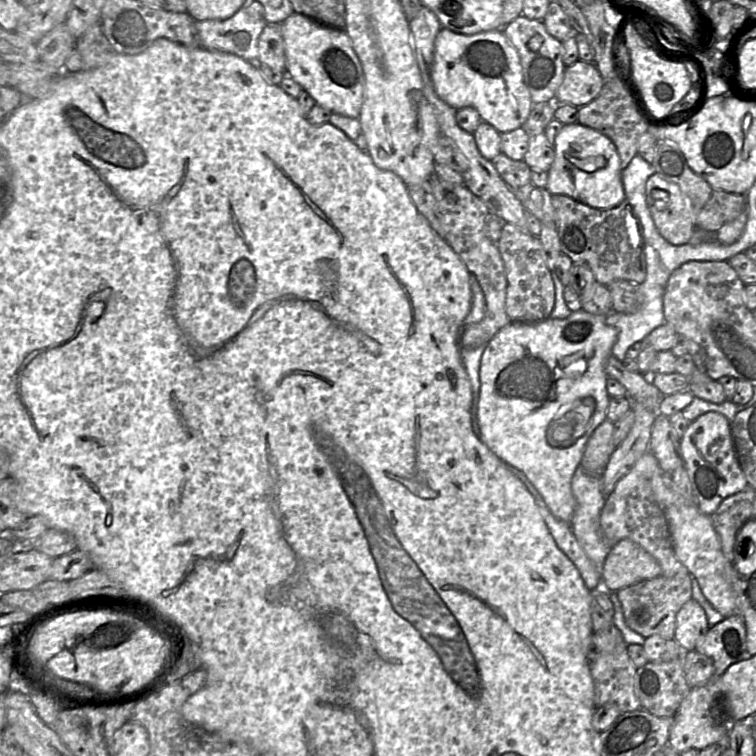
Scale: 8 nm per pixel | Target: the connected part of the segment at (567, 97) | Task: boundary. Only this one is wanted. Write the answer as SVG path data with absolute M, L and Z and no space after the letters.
M577 60L565 68L555 102L582 107L599 95L603 85L604 80L594 63Z

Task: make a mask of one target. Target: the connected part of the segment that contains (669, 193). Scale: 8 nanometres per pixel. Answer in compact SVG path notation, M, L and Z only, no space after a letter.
M657 172L646 182L646 200L661 236L673 245L690 242L696 228L691 205L679 186Z

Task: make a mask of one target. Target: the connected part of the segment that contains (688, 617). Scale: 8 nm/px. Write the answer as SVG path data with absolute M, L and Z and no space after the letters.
M696 600L686 602L676 615L674 640L684 652L695 651L698 640L703 637L710 626L704 609Z

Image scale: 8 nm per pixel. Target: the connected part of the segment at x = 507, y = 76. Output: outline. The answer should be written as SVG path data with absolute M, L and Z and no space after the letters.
M442 28L435 38L434 59L431 67L431 79L437 95L444 102L446 102L448 105L457 110L469 106L475 108L479 112L482 121L485 121L492 125L501 134L522 127L532 109L533 102L531 100L529 90L523 81L522 67L520 63L519 54L514 48L514 46L509 42L508 38L505 36L501 29L465 35L452 32L446 28Z

